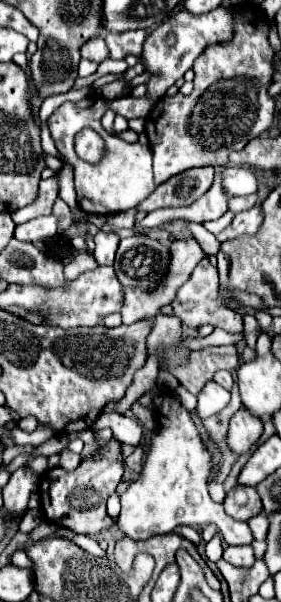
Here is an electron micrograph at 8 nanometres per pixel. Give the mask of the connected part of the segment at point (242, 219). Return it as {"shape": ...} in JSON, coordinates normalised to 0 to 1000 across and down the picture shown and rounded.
{"shape":[[[907,341],[907,344],[900,344],[900,347],[886,347],[886,350],[843,354],[843,357],[829,360],[822,374],[815,374],[815,377],[801,377],[801,380],[772,390],[772,397],[794,404],[794,400],[836,397],[836,394],[851,394],[851,390],[865,390],[865,387],[872,387],[872,390],[900,390],[900,387],[915,387],[915,380],[922,380],[929,367],[936,367],[929,344],[922,344],[922,341]]]}

